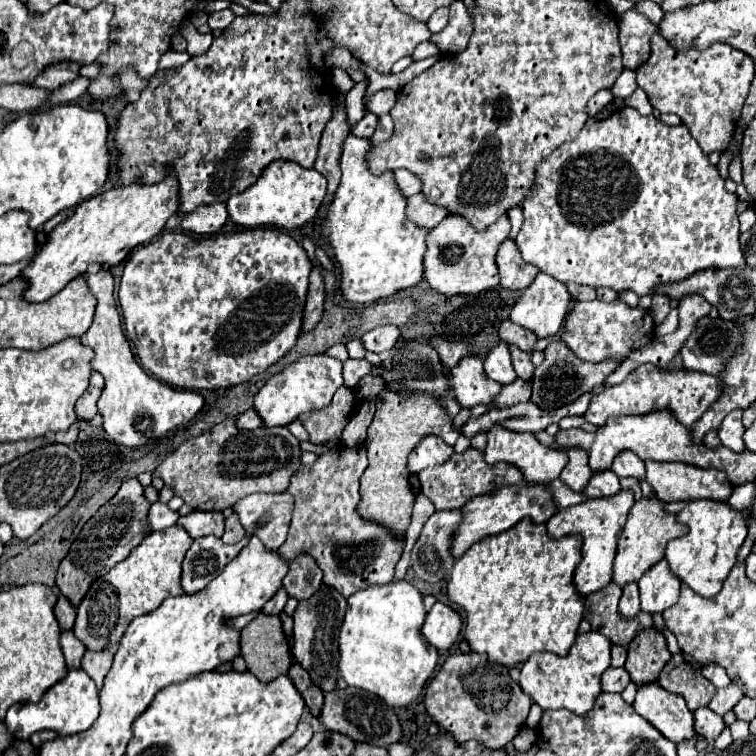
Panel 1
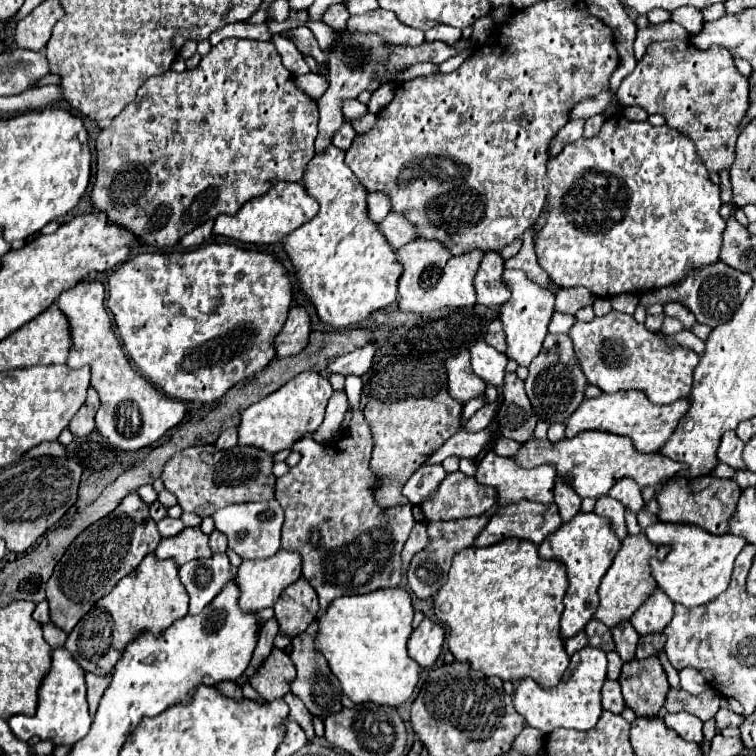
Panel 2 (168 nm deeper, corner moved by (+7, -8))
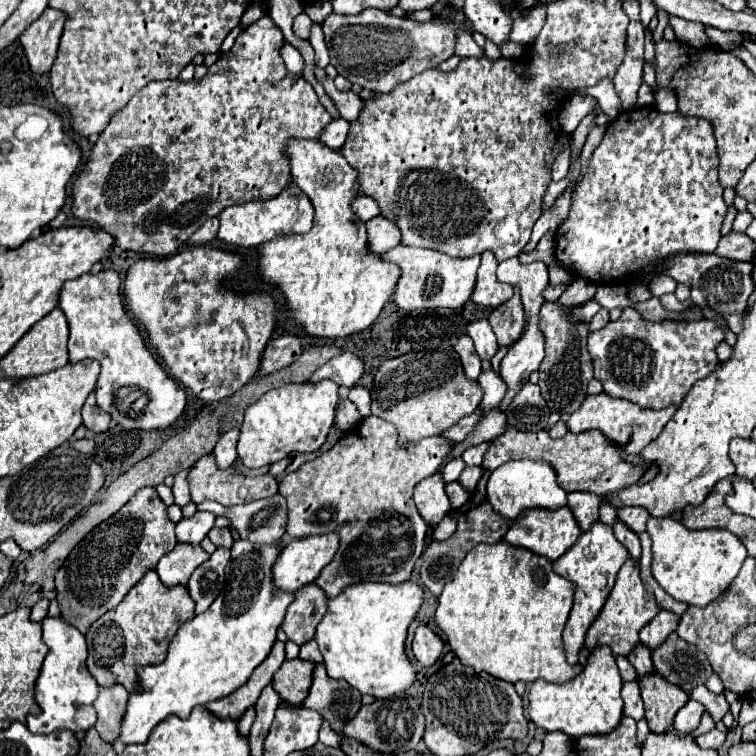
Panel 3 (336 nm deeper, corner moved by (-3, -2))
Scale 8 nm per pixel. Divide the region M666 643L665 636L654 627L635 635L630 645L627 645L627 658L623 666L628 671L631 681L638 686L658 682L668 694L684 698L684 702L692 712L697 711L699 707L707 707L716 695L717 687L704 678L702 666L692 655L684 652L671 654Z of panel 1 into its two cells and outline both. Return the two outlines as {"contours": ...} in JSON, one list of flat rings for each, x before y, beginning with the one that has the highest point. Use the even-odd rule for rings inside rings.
{"contours":[[[654,627,636,634,627,645,627,658,623,666,636,685,657,682,672,654,666,646,666,638]],[[684,652,672,654,657,682,668,694,684,698,692,712,707,707,717,693,717,687,702,675,702,666]]]}

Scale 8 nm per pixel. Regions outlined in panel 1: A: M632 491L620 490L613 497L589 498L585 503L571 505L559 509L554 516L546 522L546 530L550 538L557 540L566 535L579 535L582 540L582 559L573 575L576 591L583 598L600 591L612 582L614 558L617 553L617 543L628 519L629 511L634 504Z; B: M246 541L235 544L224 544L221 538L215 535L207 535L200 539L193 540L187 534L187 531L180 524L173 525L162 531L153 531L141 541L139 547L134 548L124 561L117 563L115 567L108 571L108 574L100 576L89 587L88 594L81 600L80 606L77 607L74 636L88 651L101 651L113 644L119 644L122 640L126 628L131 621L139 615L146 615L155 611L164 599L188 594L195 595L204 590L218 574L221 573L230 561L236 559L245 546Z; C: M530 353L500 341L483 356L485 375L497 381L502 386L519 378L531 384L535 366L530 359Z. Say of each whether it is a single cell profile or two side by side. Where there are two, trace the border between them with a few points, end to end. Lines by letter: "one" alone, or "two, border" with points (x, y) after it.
A: one
B: two, border (193, 540), (185, 552), (180, 575), (180, 585), (185, 593)
C: two, border (509, 345), (510, 362), (517, 377)

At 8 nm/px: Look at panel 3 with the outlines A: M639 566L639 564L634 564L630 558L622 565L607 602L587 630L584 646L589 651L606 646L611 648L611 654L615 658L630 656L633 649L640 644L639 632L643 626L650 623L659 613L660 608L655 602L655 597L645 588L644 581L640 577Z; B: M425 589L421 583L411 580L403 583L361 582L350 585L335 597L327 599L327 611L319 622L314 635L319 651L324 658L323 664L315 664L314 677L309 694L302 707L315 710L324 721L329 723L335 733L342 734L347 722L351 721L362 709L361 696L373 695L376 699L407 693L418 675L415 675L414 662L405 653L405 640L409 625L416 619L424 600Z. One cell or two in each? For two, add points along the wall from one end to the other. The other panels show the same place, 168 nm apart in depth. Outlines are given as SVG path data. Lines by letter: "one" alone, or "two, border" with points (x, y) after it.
A: one
B: two, border (323, 663), (326, 672), (332, 678), (343, 679), (352, 688), (357, 688), (362, 693)

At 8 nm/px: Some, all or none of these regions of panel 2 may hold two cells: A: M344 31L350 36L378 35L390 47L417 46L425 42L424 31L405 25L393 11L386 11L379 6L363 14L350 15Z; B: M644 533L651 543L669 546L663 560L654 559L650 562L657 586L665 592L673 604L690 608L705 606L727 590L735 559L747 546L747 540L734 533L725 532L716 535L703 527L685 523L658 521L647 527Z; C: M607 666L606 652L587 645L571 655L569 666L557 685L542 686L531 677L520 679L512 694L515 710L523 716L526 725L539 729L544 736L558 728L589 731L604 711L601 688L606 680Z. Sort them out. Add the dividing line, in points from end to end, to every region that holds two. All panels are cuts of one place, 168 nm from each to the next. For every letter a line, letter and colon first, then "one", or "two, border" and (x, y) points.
A: one
B: one
C: one

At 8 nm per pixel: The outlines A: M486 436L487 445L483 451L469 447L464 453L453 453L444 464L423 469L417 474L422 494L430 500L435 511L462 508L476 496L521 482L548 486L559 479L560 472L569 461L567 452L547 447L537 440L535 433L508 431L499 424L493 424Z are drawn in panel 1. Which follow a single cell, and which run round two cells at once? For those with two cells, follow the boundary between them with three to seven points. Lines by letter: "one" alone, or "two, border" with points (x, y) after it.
A: two, border (483, 451), (484, 459), (490, 464), (501, 461), (511, 463), (519, 470), (523, 481)

